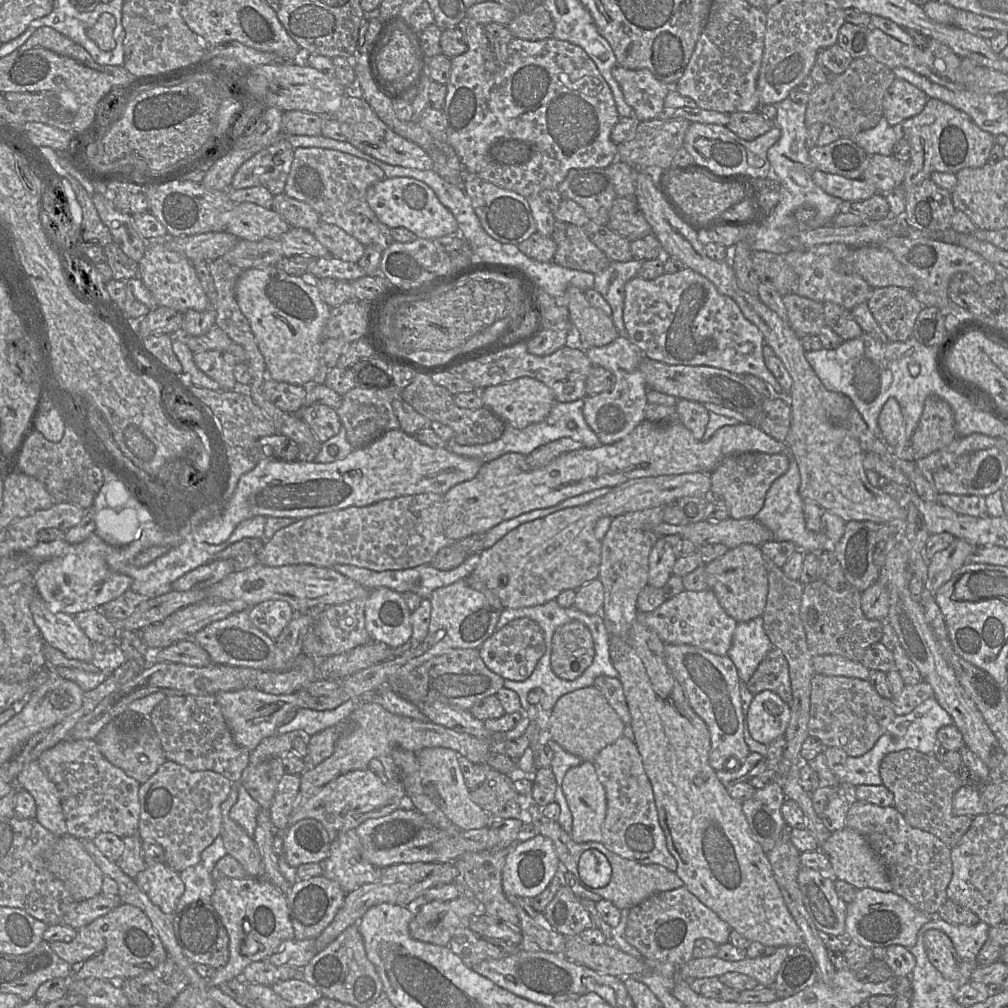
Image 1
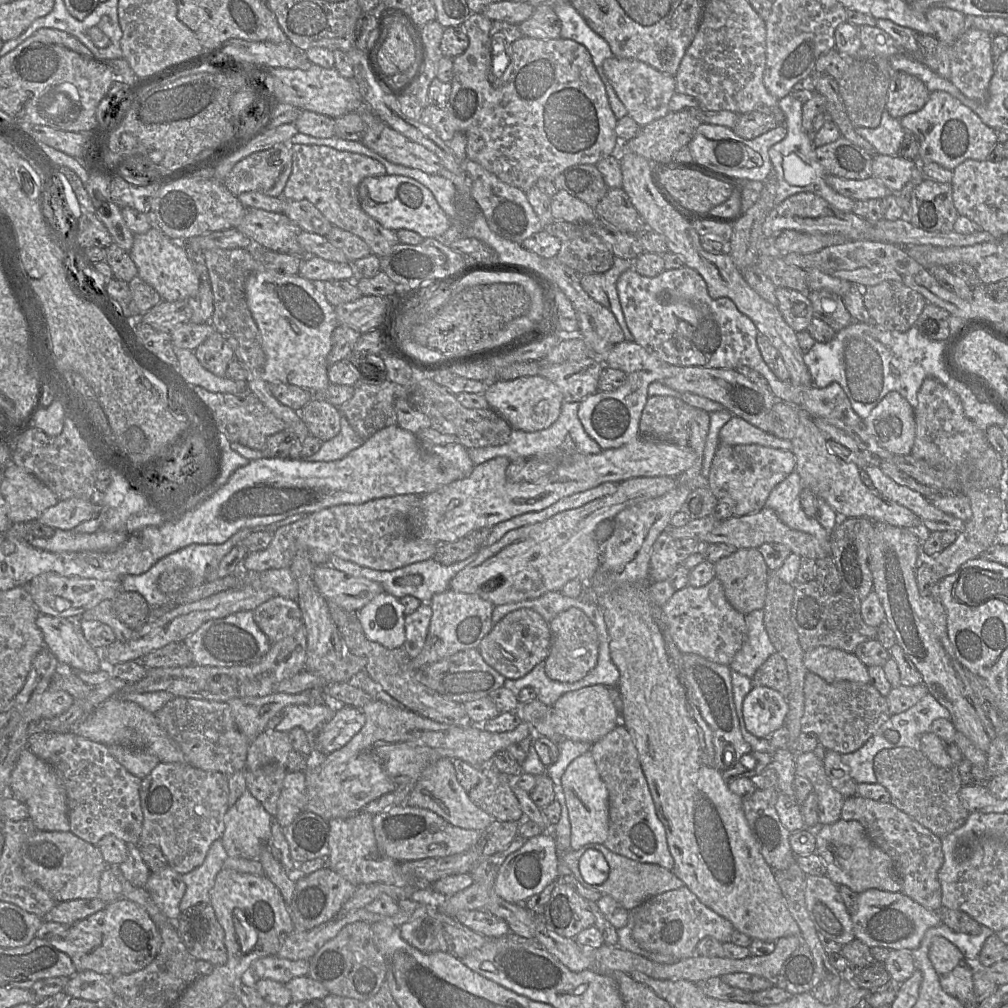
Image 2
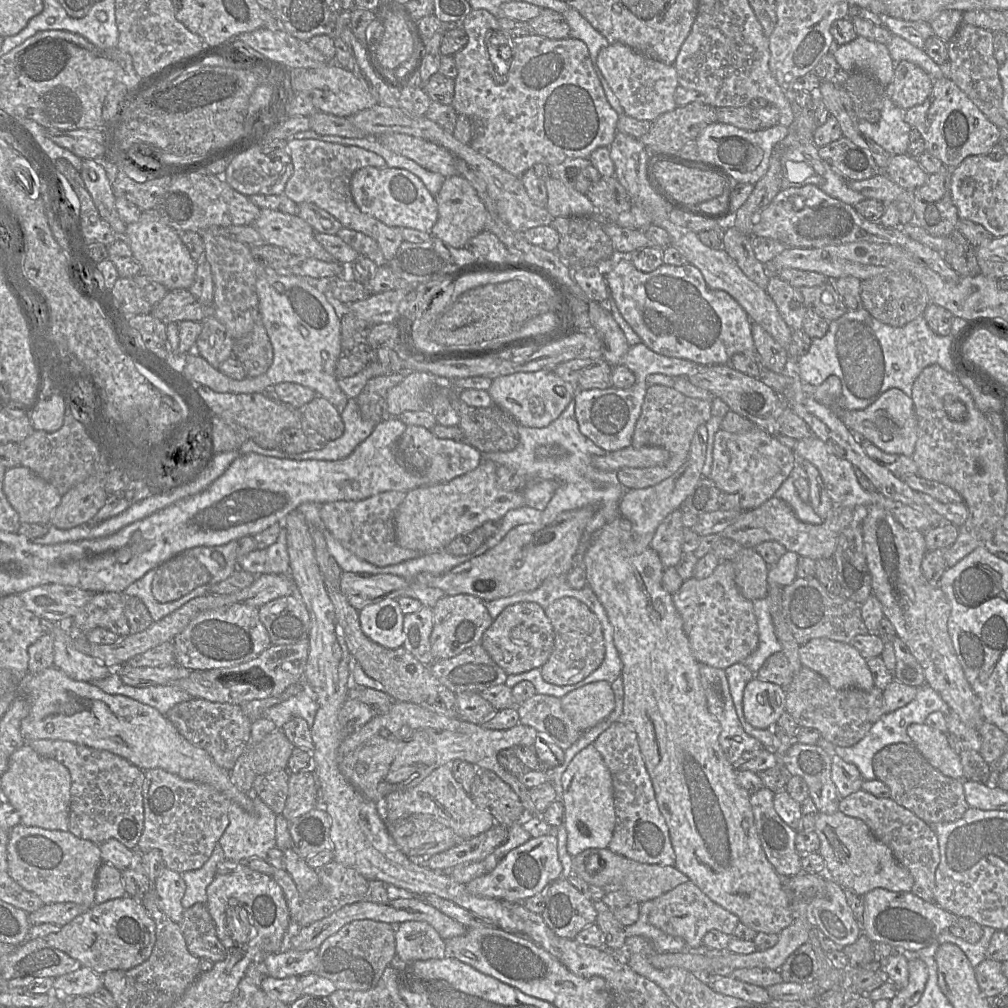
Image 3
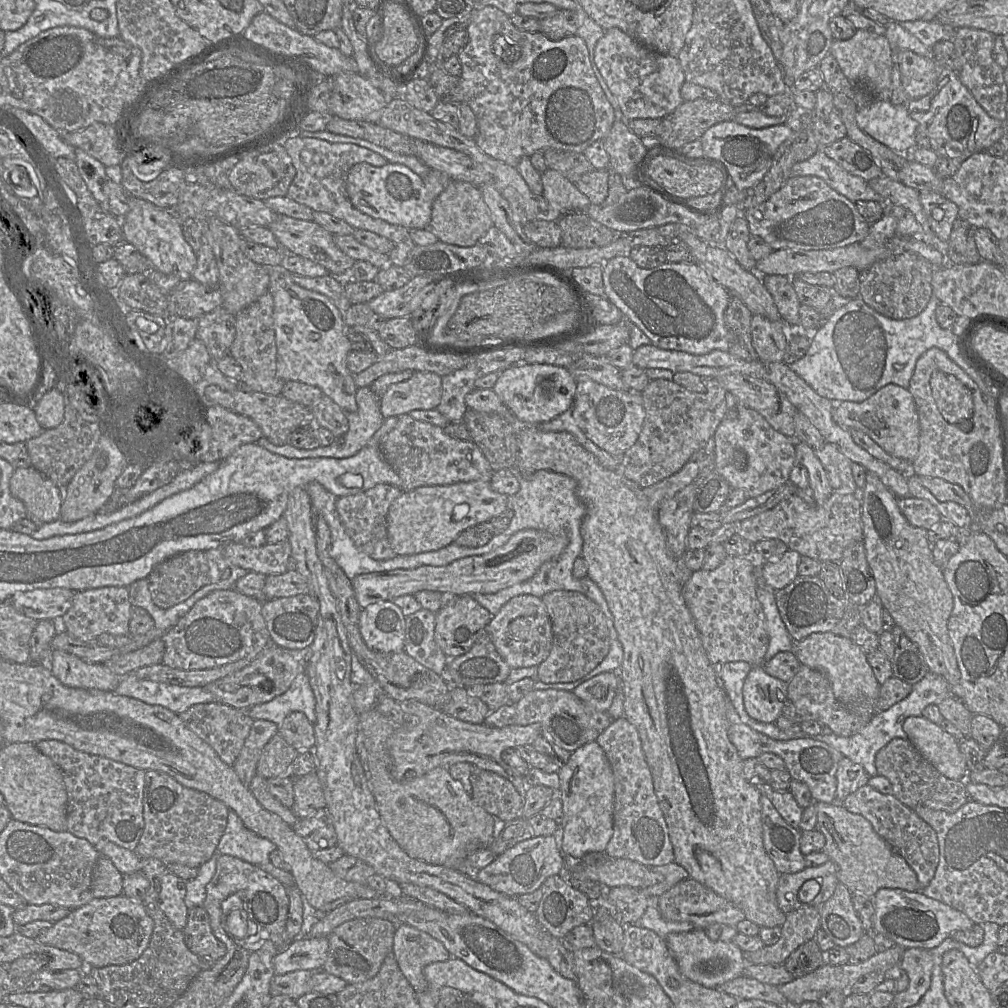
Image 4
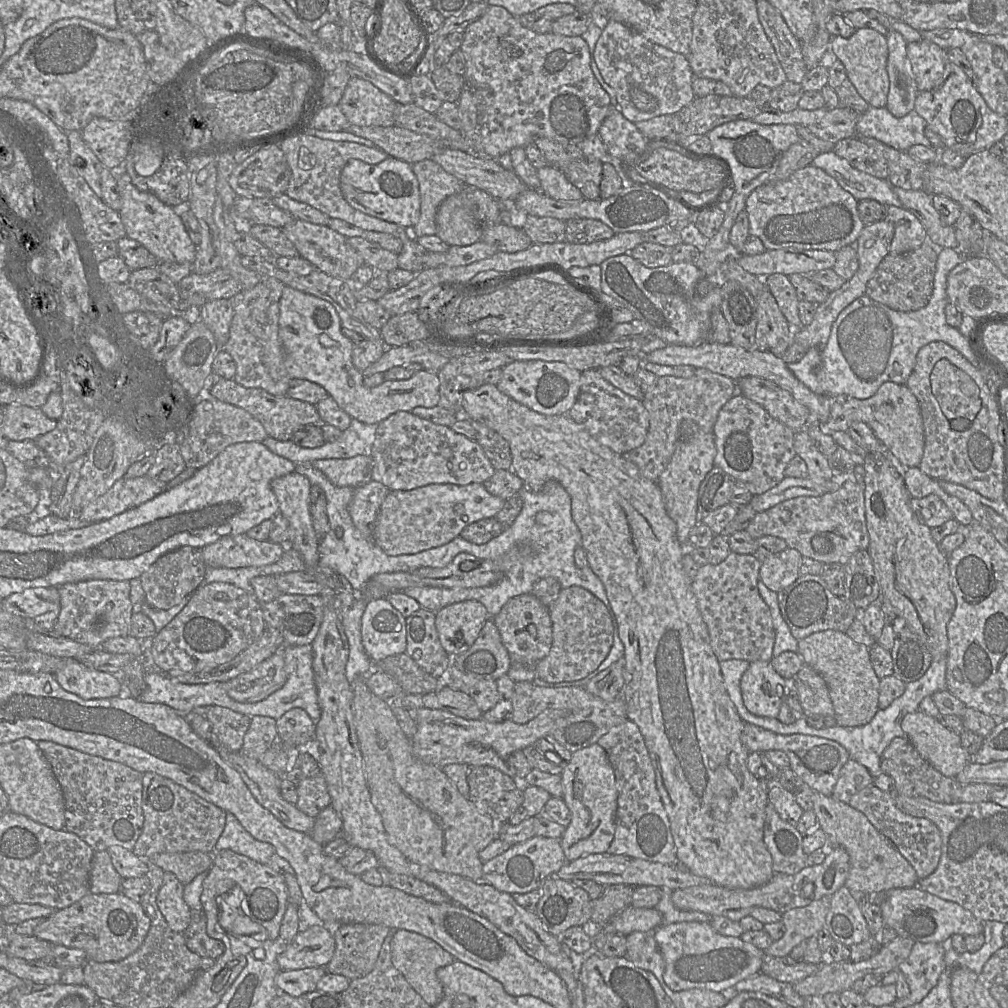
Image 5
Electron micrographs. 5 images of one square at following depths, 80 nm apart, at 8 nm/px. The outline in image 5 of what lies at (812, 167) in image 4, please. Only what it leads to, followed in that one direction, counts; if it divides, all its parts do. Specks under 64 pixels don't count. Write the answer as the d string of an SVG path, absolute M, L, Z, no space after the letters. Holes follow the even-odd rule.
M833 151L820 153L811 165L833 177L857 201L871 199L886 207L903 207L888 179L880 179L854 168Z

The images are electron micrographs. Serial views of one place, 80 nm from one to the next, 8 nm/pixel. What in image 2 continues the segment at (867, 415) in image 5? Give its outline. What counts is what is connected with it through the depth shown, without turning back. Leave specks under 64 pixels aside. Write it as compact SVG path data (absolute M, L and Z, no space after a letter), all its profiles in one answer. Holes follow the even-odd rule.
M898 392L886 394L863 421L881 447L892 454L911 453L916 434L914 408Z

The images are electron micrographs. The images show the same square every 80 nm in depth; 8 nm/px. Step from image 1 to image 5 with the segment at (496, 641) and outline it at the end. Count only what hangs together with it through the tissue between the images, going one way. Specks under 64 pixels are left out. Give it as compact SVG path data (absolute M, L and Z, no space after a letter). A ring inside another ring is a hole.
M521 594L511 598L492 618L512 664L534 667L549 653L552 643L552 623L549 610L532 594Z

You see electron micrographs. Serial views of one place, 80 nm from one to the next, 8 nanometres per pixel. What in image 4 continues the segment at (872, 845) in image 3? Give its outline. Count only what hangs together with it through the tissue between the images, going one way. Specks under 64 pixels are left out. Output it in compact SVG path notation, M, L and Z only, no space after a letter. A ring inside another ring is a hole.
M839 801L814 802L817 810L816 829L825 836L823 851L836 865L836 874L852 894L873 897L879 889L920 891L914 870L891 845L881 838L871 823L859 814L849 812Z

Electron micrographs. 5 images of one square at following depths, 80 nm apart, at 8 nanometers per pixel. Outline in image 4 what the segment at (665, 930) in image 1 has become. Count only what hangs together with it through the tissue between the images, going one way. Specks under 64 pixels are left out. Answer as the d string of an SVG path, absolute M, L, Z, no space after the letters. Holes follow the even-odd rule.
M691 877L680 881L662 894L658 899L658 907L665 920L689 922L697 929L706 929L716 923L736 927L745 919L745 914L740 908Z

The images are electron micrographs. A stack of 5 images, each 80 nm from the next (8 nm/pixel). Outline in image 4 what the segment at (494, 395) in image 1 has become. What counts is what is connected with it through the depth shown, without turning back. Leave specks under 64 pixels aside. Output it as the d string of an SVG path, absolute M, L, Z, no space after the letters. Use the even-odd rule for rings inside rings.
M516 363L499 373L492 389L519 420L537 425L559 416L573 405L576 385L577 380L566 367Z

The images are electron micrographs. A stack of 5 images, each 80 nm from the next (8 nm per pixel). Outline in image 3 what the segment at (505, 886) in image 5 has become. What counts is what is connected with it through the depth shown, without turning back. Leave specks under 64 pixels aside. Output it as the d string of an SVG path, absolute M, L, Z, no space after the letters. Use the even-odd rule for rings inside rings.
M554 832L530 838L512 849L491 872L466 884L468 892L475 896L500 899L508 902L523 902L540 892L548 883L563 877L563 867L557 852L557 837Z

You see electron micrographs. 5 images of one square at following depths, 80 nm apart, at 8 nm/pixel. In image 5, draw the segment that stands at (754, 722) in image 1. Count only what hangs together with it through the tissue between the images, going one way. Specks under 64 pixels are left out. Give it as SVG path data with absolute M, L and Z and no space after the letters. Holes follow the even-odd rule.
M770 661L750 662L740 681L745 707L756 716L777 718L790 681L780 676Z

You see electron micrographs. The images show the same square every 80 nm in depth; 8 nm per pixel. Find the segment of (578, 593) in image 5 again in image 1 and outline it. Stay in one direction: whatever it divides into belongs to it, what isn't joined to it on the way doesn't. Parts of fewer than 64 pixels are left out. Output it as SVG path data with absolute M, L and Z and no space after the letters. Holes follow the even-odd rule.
M580 621L568 622L554 632L550 662L557 677L577 679L592 664L594 656L592 634Z

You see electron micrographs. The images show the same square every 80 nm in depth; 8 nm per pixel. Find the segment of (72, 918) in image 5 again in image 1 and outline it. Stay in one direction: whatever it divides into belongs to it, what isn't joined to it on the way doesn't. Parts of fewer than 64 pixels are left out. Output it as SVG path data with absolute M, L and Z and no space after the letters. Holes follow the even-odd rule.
M124 903L78 929L70 942L54 941L50 942L50 947L69 964L68 979L71 980L97 978L117 982L152 970L168 957L146 914Z

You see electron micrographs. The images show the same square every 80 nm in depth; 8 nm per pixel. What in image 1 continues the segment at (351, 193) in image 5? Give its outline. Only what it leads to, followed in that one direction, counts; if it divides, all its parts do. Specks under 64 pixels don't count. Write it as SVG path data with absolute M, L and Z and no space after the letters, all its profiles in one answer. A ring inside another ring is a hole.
M385 178L367 189L366 200L377 218L390 229L403 227L420 239L431 240L458 234L458 223L454 215L440 202L431 187L417 179Z

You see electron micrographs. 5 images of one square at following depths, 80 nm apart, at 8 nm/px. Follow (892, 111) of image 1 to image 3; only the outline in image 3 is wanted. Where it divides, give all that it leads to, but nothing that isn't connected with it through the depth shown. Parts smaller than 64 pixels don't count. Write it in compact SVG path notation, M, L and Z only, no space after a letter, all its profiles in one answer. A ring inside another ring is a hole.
M904 60L895 66L887 95L898 108L908 110L928 98L934 82L921 67Z

